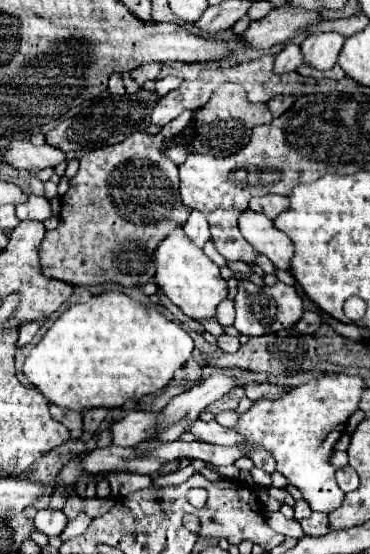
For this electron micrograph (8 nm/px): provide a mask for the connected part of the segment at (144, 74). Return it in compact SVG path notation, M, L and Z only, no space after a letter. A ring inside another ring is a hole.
M150 63L150 65L140 65L136 69L132 69L132 77L138 81L138 85L144 85L146 81L154 81L160 73L162 65L160 63Z

